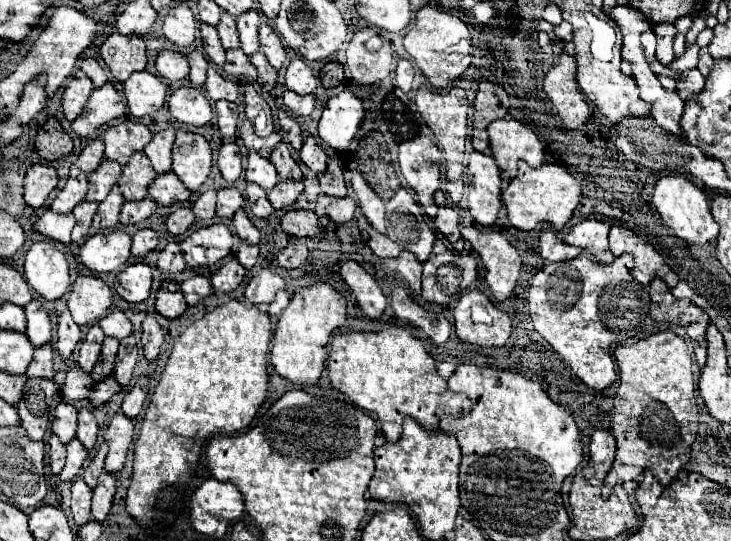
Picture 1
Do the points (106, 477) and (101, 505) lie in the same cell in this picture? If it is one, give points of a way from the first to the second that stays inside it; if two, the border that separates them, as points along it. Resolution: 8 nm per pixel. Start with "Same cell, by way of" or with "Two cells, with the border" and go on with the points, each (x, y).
Same cell, by way of (109, 493)

